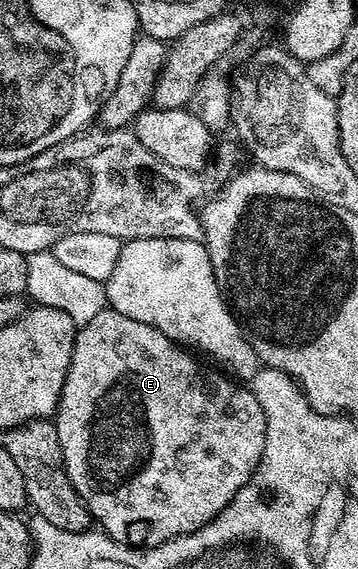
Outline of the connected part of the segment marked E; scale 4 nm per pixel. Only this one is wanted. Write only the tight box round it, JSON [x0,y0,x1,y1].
[55,307,267,549]

